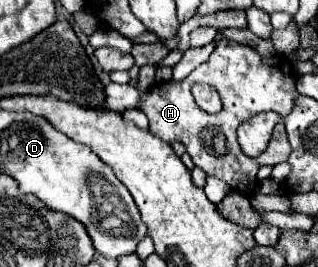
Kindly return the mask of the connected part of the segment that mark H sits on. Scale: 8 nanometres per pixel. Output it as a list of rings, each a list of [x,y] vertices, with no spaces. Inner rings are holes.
[[[220,40],[214,48],[214,52],[210,54],[210,58],[200,64],[184,82],[162,82],[162,84],[154,84],[150,90],[146,90],[140,98],[140,104],[138,108],[148,116],[148,122],[150,122],[150,132],[158,138],[162,138],[164,142],[182,142],[186,146],[186,152],[192,156],[194,164],[198,168],[202,168],[206,174],[212,174],[212,176],[218,176],[222,178],[224,182],[228,182],[234,190],[240,190],[240,192],[252,192],[256,190],[256,172],[260,166],[264,164],[272,164],[272,162],[286,162],[288,156],[290,156],[290,144],[288,144],[288,136],[286,136],[286,130],[284,130],[284,124],[276,124],[276,130],[270,138],[270,144],[268,148],[256,156],[256,158],[246,158],[236,142],[236,128],[248,120],[250,116],[254,116],[256,112],[262,112],[262,110],[274,110],[278,112],[280,116],[286,116],[292,106],[294,106],[294,100],[298,96],[296,92],[296,86],[294,86],[294,66],[290,64],[288,58],[280,56],[280,54],[274,54],[274,56],[260,56],[256,50],[244,46],[244,44],[236,44],[236,42],[230,42],[230,40]],[[198,82],[198,84],[208,84],[212,88],[218,90],[220,94],[220,100],[222,100],[222,110],[218,114],[208,114],[208,112],[202,112],[194,98],[192,98],[192,92],[190,92],[190,86]]]

